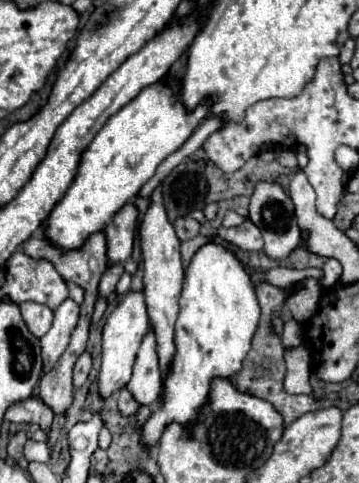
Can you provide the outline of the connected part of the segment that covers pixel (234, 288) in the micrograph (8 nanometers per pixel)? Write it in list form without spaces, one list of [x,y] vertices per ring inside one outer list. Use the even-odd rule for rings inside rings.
[[[209,241],[201,249],[197,249],[189,267],[185,269],[179,307],[181,311],[175,325],[177,353],[171,363],[171,373],[163,383],[159,407],[143,425],[145,447],[153,447],[159,443],[161,431],[167,423],[195,423],[199,407],[207,403],[211,379],[231,377],[241,371],[241,363],[251,347],[251,337],[259,321],[255,285],[243,261],[225,245],[219,245],[215,241]]]

